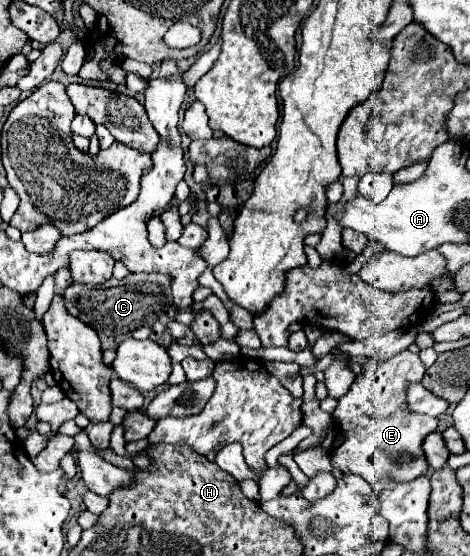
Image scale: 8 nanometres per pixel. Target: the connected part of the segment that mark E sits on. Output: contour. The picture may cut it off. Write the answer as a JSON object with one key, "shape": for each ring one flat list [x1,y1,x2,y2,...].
{"shape":[[404,350,390,360,378,362,374,370,364,370,364,374,354,380,332,412,336,430,344,438,340,446,332,446,330,450,334,468,342,470,342,474,358,474,368,482,372,482,372,476,378,480,388,476,390,480,404,482,428,474,422,444,424,436,438,430,438,418,416,414,406,404,408,384,420,382,424,372,426,368,418,354]]}

